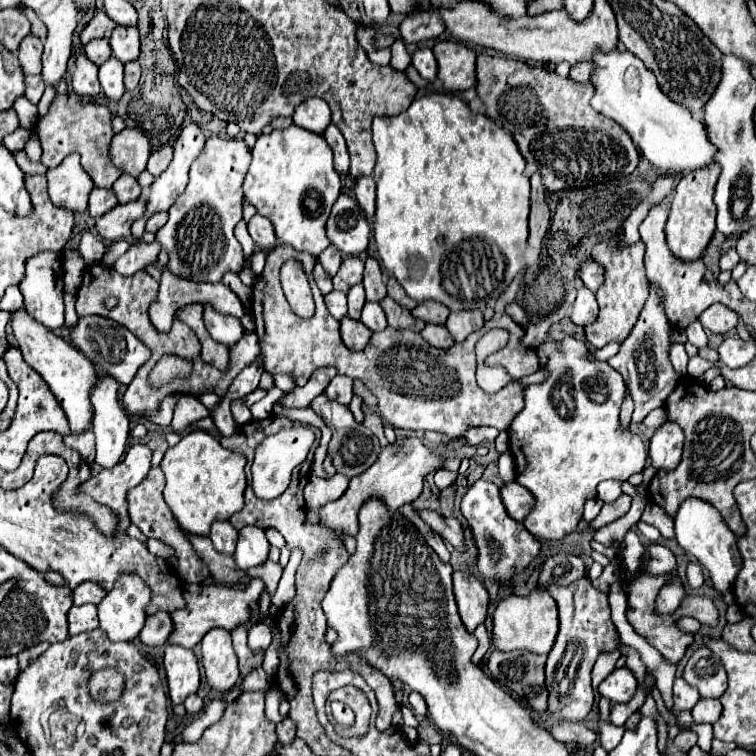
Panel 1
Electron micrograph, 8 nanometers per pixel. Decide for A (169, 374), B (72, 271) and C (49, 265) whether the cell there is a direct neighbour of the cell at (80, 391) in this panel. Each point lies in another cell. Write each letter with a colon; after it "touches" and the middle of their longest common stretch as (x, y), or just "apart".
A: apart
B: apart
C: touches (36, 319)

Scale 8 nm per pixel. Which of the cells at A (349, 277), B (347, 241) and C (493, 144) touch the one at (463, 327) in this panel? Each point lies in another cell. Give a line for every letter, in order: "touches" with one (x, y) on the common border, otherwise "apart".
A: apart
B: apart
C: touches (467, 309)

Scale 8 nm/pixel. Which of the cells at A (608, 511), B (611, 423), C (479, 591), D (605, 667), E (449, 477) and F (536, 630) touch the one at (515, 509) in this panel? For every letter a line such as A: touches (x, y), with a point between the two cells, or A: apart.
A: apart
B: touches (530, 496)
C: apart
D: apart
E: apart
F: apart

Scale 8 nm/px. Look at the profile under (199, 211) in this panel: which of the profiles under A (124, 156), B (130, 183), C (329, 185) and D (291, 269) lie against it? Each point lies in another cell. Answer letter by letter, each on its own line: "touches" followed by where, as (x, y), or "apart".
A: apart
B: apart
C: touches (246, 173)
D: apart

